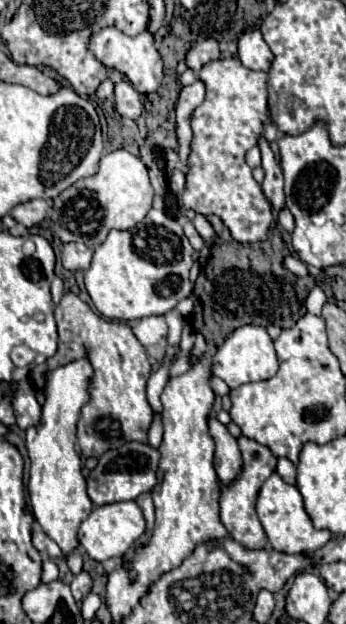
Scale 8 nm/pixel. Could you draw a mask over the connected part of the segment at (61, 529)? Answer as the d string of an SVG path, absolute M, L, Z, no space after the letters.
M88 356L72 360L64 366L44 372L44 396L42 418L36 426L26 430L26 448L30 456L30 506L34 518L42 530L62 548L64 556L78 546L78 526L92 512L94 504L86 492L86 480L82 476L82 462L76 454L76 422L80 420L80 410L90 402L90 382L94 378L92 364Z

